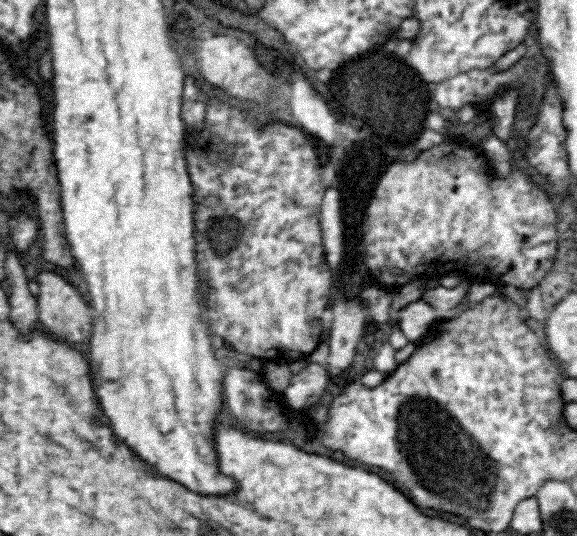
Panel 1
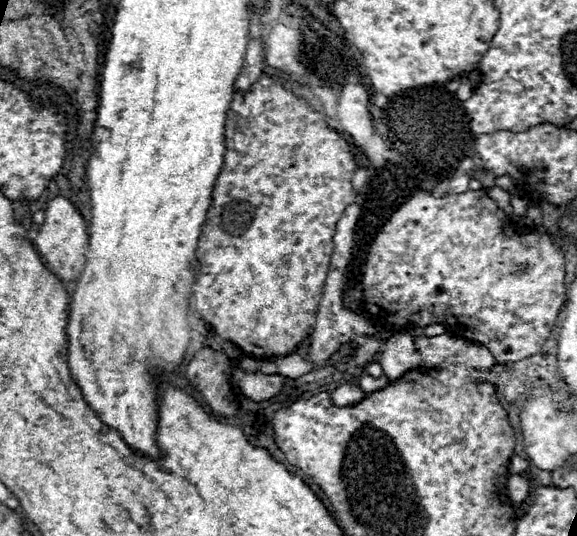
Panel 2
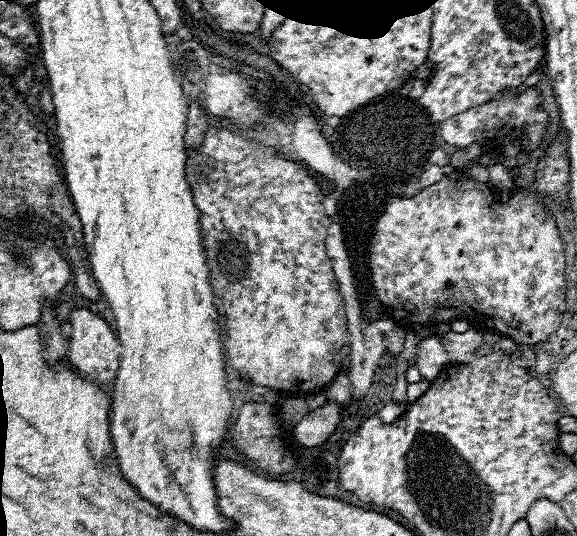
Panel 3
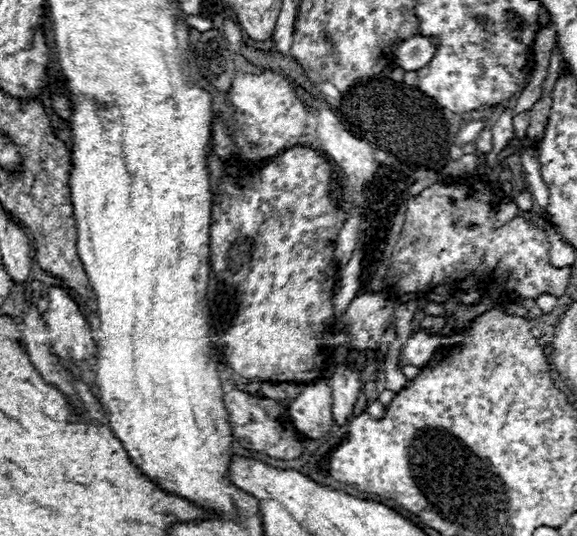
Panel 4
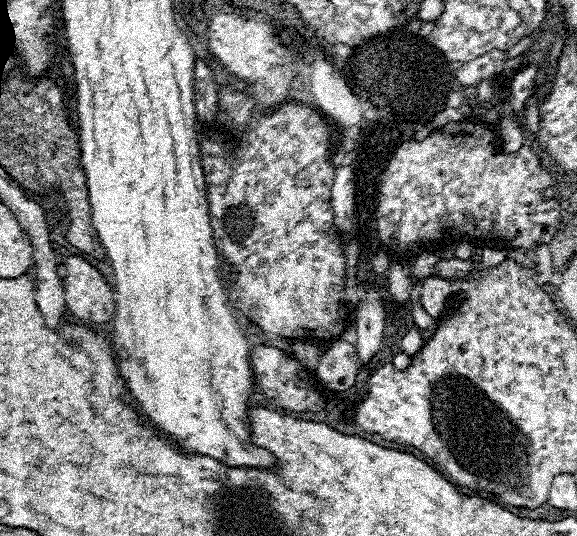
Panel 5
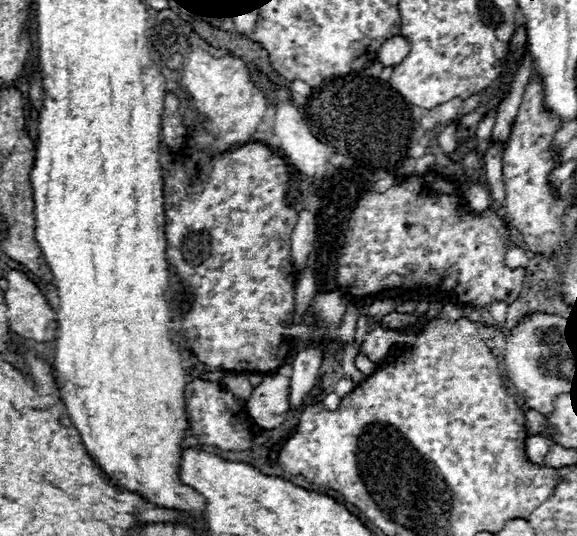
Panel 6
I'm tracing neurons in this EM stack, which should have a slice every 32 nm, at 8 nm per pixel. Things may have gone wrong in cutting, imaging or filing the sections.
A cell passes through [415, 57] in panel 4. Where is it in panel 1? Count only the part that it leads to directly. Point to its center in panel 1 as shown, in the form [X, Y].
[408, 30]

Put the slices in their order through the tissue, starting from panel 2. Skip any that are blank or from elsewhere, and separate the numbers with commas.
2, 3, 1, 5, 6, 4

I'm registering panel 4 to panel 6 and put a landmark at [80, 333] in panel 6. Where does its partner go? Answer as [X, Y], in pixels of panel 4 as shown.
[119, 351]

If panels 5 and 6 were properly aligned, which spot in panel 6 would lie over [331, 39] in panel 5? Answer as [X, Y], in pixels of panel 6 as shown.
[294, 79]

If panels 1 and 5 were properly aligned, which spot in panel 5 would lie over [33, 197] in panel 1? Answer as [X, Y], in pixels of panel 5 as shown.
[63, 186]

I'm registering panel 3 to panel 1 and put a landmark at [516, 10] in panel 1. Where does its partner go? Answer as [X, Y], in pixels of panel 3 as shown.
[528, 43]

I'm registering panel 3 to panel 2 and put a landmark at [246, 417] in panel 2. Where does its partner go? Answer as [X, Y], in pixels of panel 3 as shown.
[304, 466]

